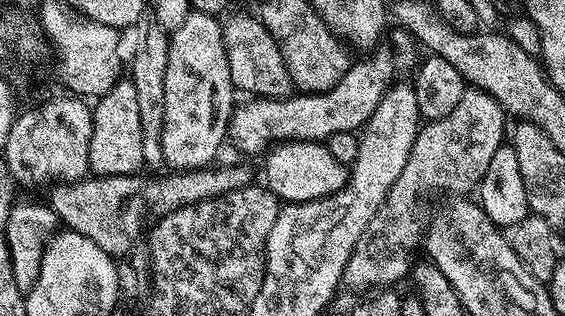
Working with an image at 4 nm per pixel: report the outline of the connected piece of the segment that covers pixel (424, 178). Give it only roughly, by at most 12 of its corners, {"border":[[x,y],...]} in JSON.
{"border":[[469,86],[418,127],[407,166],[367,222],[344,287],[410,275],[436,192],[472,193],[506,112]]}

